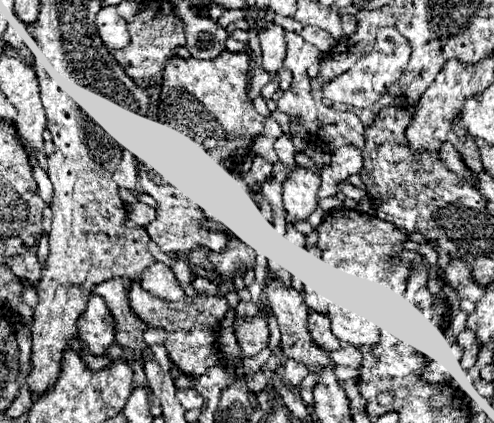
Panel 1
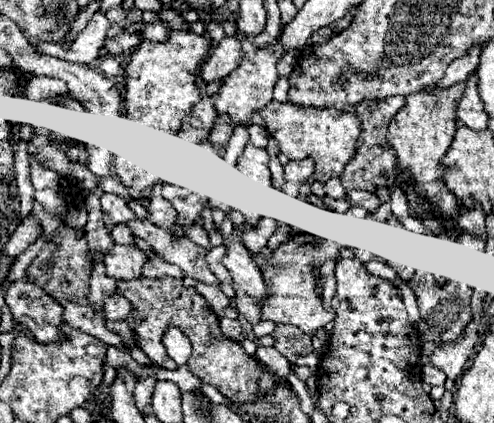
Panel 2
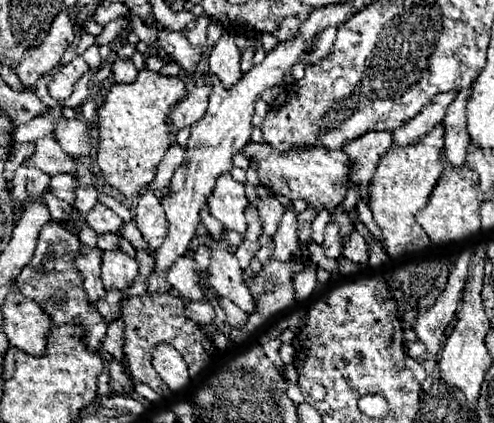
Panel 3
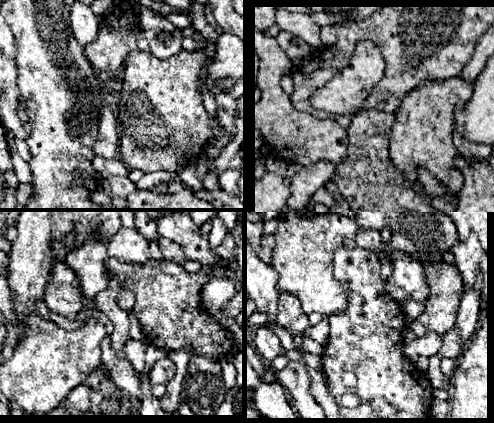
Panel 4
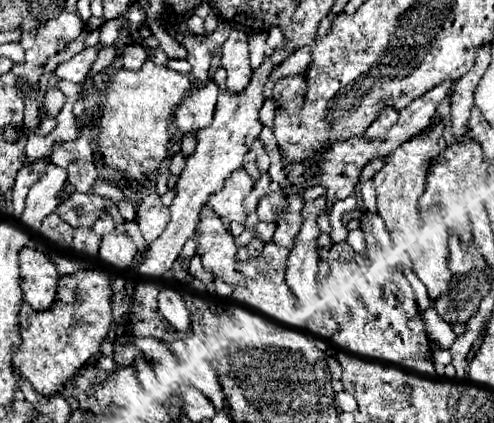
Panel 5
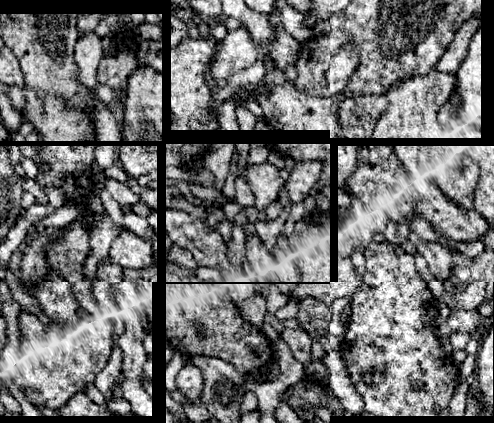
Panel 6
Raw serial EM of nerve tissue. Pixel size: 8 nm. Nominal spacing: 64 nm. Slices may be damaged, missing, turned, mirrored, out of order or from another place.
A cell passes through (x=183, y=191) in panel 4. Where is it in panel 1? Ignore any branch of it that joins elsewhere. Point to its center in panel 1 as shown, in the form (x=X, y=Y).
(x=210, y=121)

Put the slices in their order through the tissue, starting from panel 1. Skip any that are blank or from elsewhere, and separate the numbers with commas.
1, 4, 6, 2, 3, 5

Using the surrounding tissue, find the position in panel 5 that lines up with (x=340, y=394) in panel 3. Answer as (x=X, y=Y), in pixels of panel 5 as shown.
(x=375, y=379)

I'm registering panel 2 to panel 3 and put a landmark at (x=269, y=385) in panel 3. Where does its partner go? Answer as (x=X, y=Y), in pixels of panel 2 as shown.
(x=291, y=402)

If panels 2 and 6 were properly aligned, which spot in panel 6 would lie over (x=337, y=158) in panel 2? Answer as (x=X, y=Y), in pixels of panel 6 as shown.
(x=347, y=167)

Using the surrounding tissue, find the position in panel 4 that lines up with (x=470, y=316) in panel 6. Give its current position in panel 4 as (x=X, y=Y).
(x=446, y=332)

